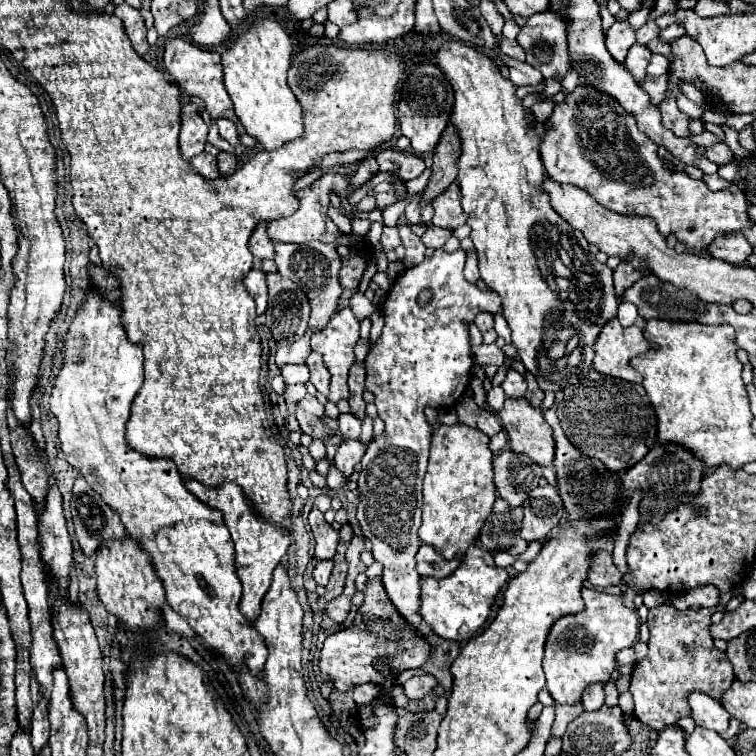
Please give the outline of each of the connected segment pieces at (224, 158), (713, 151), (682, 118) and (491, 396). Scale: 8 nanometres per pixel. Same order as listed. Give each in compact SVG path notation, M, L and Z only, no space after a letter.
M220 152L218 154L220 176L230 176L236 168L238 168L238 158L234 154L228 154L228 152Z
M712 144L706 148L706 158L718 166L724 166L728 162L734 162L734 154L728 148L728 144Z
M666 98L658 104L658 110L662 114L662 124L672 130L676 136L686 138L690 134L688 130L688 116L678 110L676 102L666 102Z
M492 386L490 390L488 390L488 404L498 412L500 408L502 408L502 404L504 404L504 400L506 400L506 396L504 396L504 390L500 388L500 386Z

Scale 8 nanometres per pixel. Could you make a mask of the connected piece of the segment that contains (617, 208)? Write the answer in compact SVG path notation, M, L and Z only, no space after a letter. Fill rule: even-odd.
M578 86L574 92L568 94L564 104L554 106L554 112L552 112L548 124L552 124L552 126L544 134L544 140L540 146L540 156L542 156L544 168L546 168L546 174L550 180L554 180L558 184L578 186L578 188L586 190L598 204L612 208L618 214L650 216L656 220L662 236L668 236L672 232L690 250L706 252L706 246L714 240L718 228L720 228L720 234L724 234L724 232L738 232L744 226L752 224L752 220L746 214L748 200L736 184L718 192L710 192L704 182L692 180L686 172L672 172L672 170L664 168L656 154L658 144L650 142L650 138L646 138L646 134L642 134L636 128L634 116L628 114L608 94L602 94L602 92L586 88L586 86Z

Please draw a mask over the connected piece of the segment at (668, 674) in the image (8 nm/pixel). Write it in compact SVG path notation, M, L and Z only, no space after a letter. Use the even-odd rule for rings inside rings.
M670 604L648 610L648 656L634 664L630 692L634 698L634 716L654 728L664 730L676 724L680 718L690 718L690 706L686 704L686 694L698 690L720 700L722 694L735 680L730 660L722 650L718 650L710 636L710 608L684 610L678 612Z

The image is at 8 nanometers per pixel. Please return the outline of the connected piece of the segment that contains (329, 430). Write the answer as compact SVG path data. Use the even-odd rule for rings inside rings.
M296 410L296 418L298 418L300 428L302 428L304 434L308 434L310 438L316 438L324 444L340 432L338 430L338 420L334 420L334 418L318 418L318 416L308 414L304 410Z

